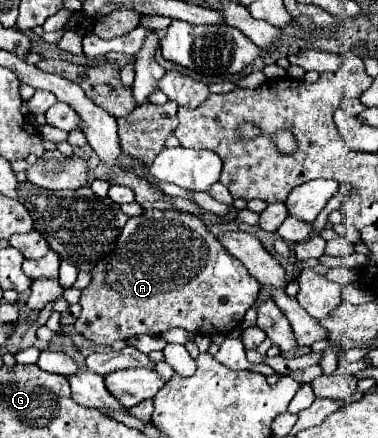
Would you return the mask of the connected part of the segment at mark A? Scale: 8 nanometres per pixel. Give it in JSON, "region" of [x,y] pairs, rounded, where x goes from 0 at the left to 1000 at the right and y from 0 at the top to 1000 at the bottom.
{"region":[[[397,477],[339,500],[302,573],[243,614],[243,646],[217,664],[217,719],[196,747],[259,788],[291,788],[307,774],[339,774],[370,760],[423,765],[450,747],[481,747],[534,765],[566,765],[582,756],[603,760],[646,733],[646,719],[677,687],[683,664],[688,646],[677,646],[624,587],[598,578],[529,495],[481,482]]]}

